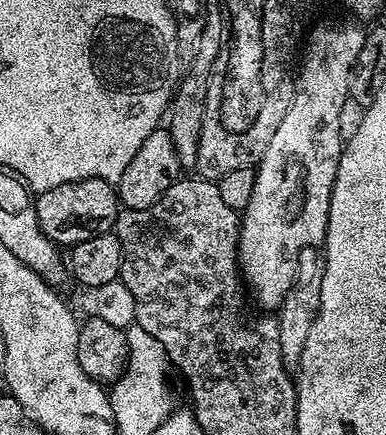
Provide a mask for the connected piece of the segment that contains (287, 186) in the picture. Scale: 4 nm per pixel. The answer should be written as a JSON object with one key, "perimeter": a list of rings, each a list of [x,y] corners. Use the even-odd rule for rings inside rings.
{"perimeter":[[[350,21],[327,22],[306,35],[305,49],[297,66],[297,77],[293,82],[291,103],[285,112],[285,120],[281,120],[277,132],[273,132],[269,148],[265,148],[265,156],[259,161],[255,172],[253,196],[241,214],[237,243],[239,272],[242,281],[251,285],[252,296],[267,312],[278,311],[291,291],[295,282],[297,256],[310,246],[322,247],[327,236],[329,204],[333,196],[337,164],[345,145],[345,139],[341,136],[341,108],[349,96],[349,72],[353,68],[353,60],[357,60],[357,52],[361,44],[365,44],[364,27],[359,27],[362,25],[358,21]]]}

